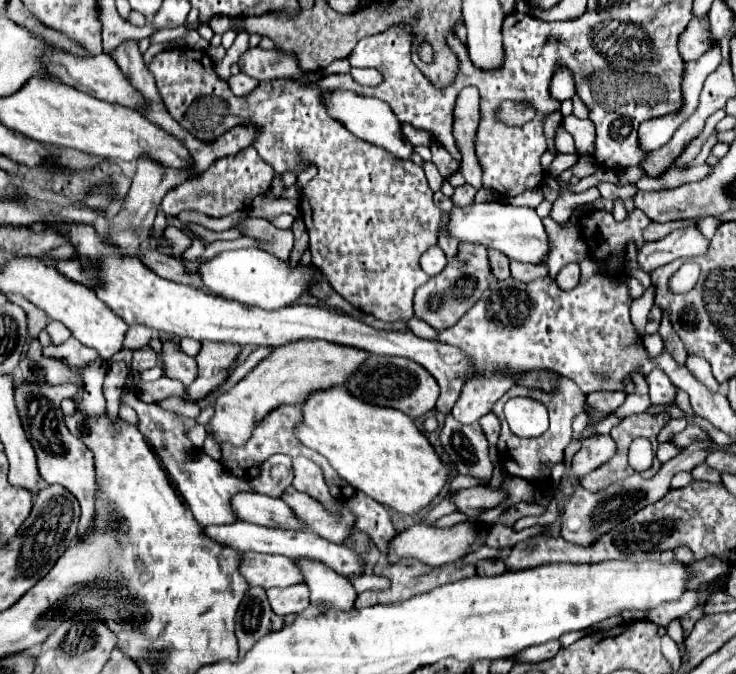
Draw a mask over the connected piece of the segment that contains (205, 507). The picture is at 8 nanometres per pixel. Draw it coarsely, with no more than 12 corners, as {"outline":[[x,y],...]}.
{"outline":[[123,388],[165,472],[201,526],[235,522],[251,490],[187,438],[183,420]]}

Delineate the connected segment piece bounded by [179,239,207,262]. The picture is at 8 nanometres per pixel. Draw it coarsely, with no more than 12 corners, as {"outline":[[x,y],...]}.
{"outline":[[195,239],[179,259],[193,262],[201,258],[207,244]]}

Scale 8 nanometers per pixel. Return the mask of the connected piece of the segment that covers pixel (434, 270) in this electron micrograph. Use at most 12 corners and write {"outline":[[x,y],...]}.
{"outline":[[437,244],[421,256],[421,268],[429,276],[447,264],[445,254]]}

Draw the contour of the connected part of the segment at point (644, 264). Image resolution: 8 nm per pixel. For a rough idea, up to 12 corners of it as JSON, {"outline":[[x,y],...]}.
{"outline":[[699,226],[647,242],[637,260],[645,272],[677,258],[703,256],[709,240]]}

